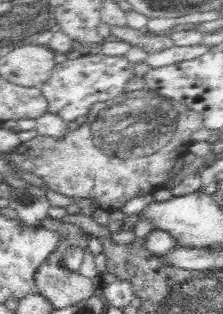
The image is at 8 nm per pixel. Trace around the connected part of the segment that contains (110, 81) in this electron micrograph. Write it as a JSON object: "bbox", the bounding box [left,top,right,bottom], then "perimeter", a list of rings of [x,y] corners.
{"bbox":[40,53,134,123],"perimeter":[[[89,53],[75,60],[57,63],[51,70],[51,76],[40,85],[40,89],[43,97],[47,99],[48,111],[69,123],[79,116],[88,115],[95,103],[119,96],[124,92],[125,84],[134,76],[133,64],[125,55],[105,56],[103,53]]]}

